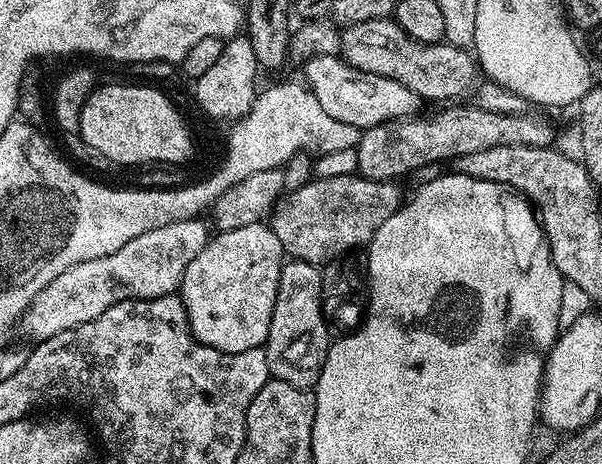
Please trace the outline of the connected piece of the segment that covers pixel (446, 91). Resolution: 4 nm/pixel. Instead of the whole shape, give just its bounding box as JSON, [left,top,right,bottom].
[340,17,478,104]

